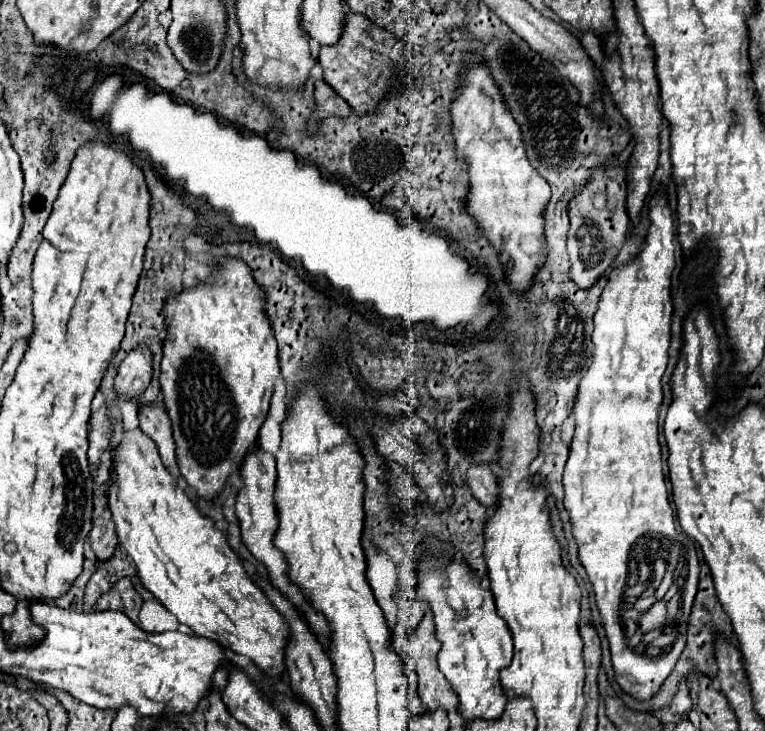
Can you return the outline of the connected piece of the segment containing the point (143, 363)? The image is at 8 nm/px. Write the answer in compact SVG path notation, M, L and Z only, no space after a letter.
M134 349L120 363L118 375L114 379L116 397L138 397L144 393L152 379L152 357L148 357L148 349Z

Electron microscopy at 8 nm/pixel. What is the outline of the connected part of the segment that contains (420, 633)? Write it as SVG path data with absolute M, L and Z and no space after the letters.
M428 609L420 621L416 633L410 639L410 657L414 657L414 669L418 673L418 695L428 711L456 709L458 695L438 669L438 651L442 643L436 639L436 627L432 611Z

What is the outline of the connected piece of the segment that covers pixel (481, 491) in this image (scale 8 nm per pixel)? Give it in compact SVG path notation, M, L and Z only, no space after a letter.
M474 463L466 473L466 483L472 495L486 507L494 507L498 499L496 477L486 463Z

